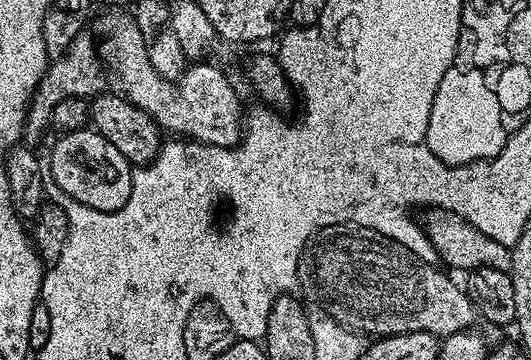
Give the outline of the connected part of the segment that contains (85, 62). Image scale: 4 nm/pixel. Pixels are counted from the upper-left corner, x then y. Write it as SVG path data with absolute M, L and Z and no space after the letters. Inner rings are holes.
M91 34L76 35L68 50L61 59L49 62L44 71L42 81L36 86L36 94L28 103L28 116L24 119L23 142L28 145L36 145L36 142L51 128L51 111L64 97L82 98L91 100L101 94L106 87L106 71L98 62L98 47L90 37ZM105 83L105 87L104 87Z

